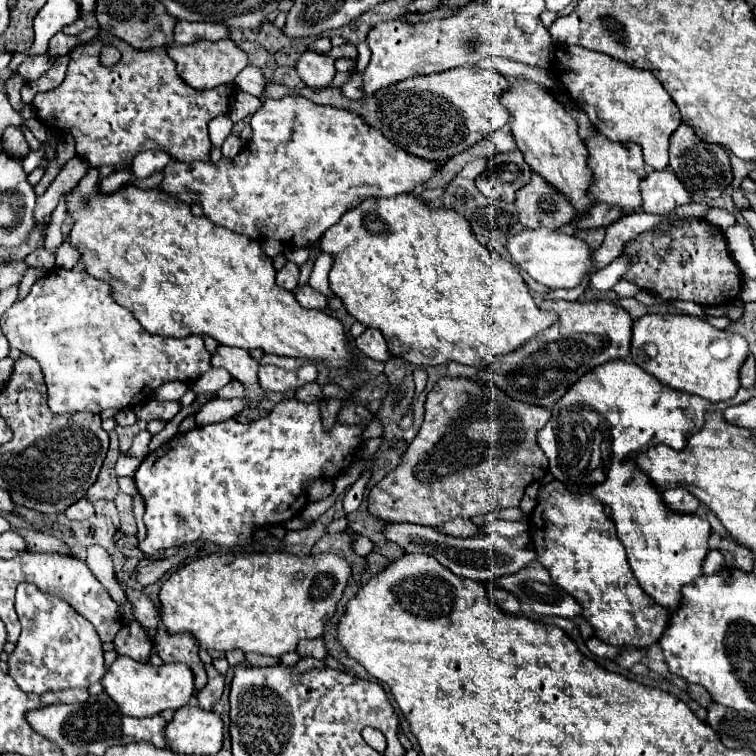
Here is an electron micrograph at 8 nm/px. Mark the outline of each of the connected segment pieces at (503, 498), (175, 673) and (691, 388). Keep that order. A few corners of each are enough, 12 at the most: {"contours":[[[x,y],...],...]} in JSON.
{"contours":[[[442,377],[402,463],[370,491],[390,523],[518,507],[548,409]],[[126,655],[102,677],[124,715],[158,715],[196,695],[188,665]],[[686,313],[634,323],[630,355],[716,403],[740,389],[744,337]]]}

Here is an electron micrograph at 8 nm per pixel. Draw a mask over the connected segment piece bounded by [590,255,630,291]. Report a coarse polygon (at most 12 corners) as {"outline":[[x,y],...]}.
{"outline":[[626,255],[592,275],[590,287],[612,289],[630,263]]}

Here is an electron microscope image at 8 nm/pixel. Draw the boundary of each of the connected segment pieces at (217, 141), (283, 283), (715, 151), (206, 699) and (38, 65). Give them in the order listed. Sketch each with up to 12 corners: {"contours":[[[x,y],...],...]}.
{"contours":[[[228,115],[210,123],[212,147],[220,147],[232,131]],[[288,263],[278,271],[276,283],[294,291],[300,269]],[[686,123],[672,133],[670,169],[692,197],[732,183],[726,149]],[[206,665],[208,683],[198,693],[198,705],[212,709],[222,697],[224,677]],[[28,55],[18,73],[36,81],[54,63],[50,55]]]}

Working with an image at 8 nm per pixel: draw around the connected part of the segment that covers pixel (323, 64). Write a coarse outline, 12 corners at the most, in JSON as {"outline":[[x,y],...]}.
{"outline":[[304,51],[296,73],[308,87],[328,87],[334,59]]}

